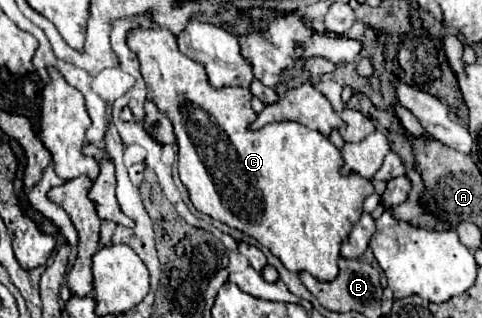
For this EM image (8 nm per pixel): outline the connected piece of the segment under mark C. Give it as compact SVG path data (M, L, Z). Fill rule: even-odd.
M137 28L137 32L131 32L129 34L129 48L133 48L133 52L137 54L139 62L141 62L141 74L149 86L149 92L151 92L151 98L155 102L155 106L159 108L159 112L163 112L173 128L175 128L175 136L177 136L177 144L179 144L179 178L183 182L183 186L187 188L189 192L189 198L193 202L193 206L211 216L213 220L219 220L219 222L225 222L227 226L231 228L237 228L249 236L253 236L259 244L263 244L265 248L269 248L281 262L283 266L289 270L289 272L309 272L311 276L315 276L317 280L333 280L337 276L337 258L339 258L339 248L341 248L341 242L347 240L349 236L349 230L353 228L353 224L359 220L359 216L363 214L363 200L373 192L373 186L369 180L361 180L359 176L341 176L339 170L341 170L341 152L329 142L327 136L323 136L321 132L315 132L315 130L309 130L307 126L299 124L299 122L273 122L273 124L267 124L263 126L261 130L251 130L250 124L257 118L257 114L251 110L251 92L249 88L239 88L239 86L223 86L223 88L213 88L209 84L209 78L207 78L207 72L201 64L193 62L191 58L187 58L185 54L179 52L177 48L177 40L171 32L165 32L165 30L155 30L155 28L149 28L149 30L143 30L143 28Z

